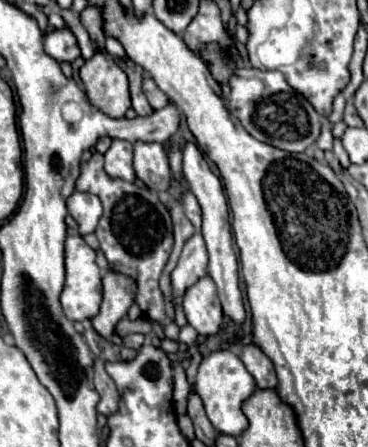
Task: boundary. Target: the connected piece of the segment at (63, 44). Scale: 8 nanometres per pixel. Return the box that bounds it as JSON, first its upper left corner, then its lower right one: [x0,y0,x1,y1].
[44,27,80,61]

